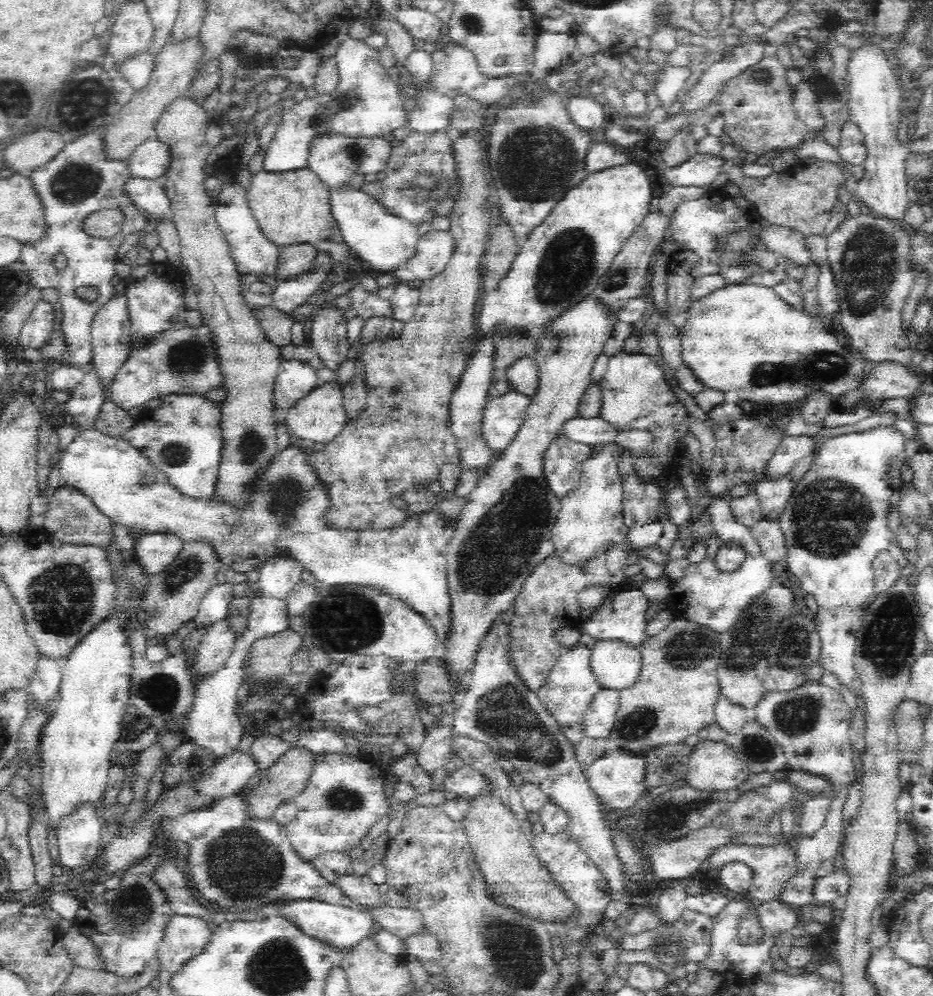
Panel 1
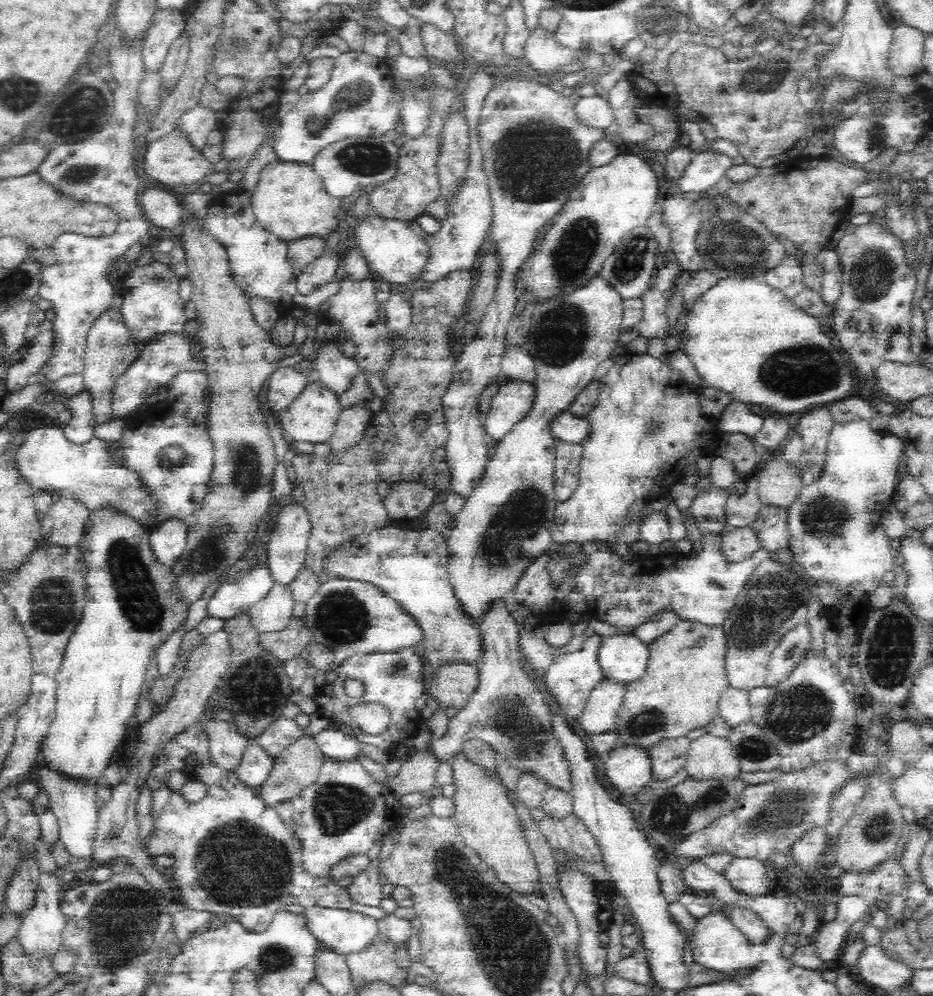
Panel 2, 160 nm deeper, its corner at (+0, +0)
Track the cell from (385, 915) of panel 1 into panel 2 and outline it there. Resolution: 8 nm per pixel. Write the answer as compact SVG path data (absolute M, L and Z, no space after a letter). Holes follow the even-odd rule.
M192 724L184 732L177 734L169 744L166 744L164 751L147 781L153 799L151 816L154 824L153 831L145 843L146 849L153 856L164 854L174 858L168 871L177 889L179 908L206 911L223 919L236 919L244 928L254 932L262 932L268 928L274 915L279 910L285 909L288 904L346 909L370 916L378 922L388 916L388 913L379 906L355 903L349 896L347 888L338 886L329 876L311 876L306 871L302 865L300 843L294 841L290 826L278 818L274 808L266 807L260 801L256 790L238 783L234 772L219 768L211 760L209 743L199 724ZM190 756L197 758L196 768L187 766L186 760ZM173 771L187 775L190 781L202 782L208 789L206 796L200 802L189 802L179 792L172 791L166 781L167 775Z

